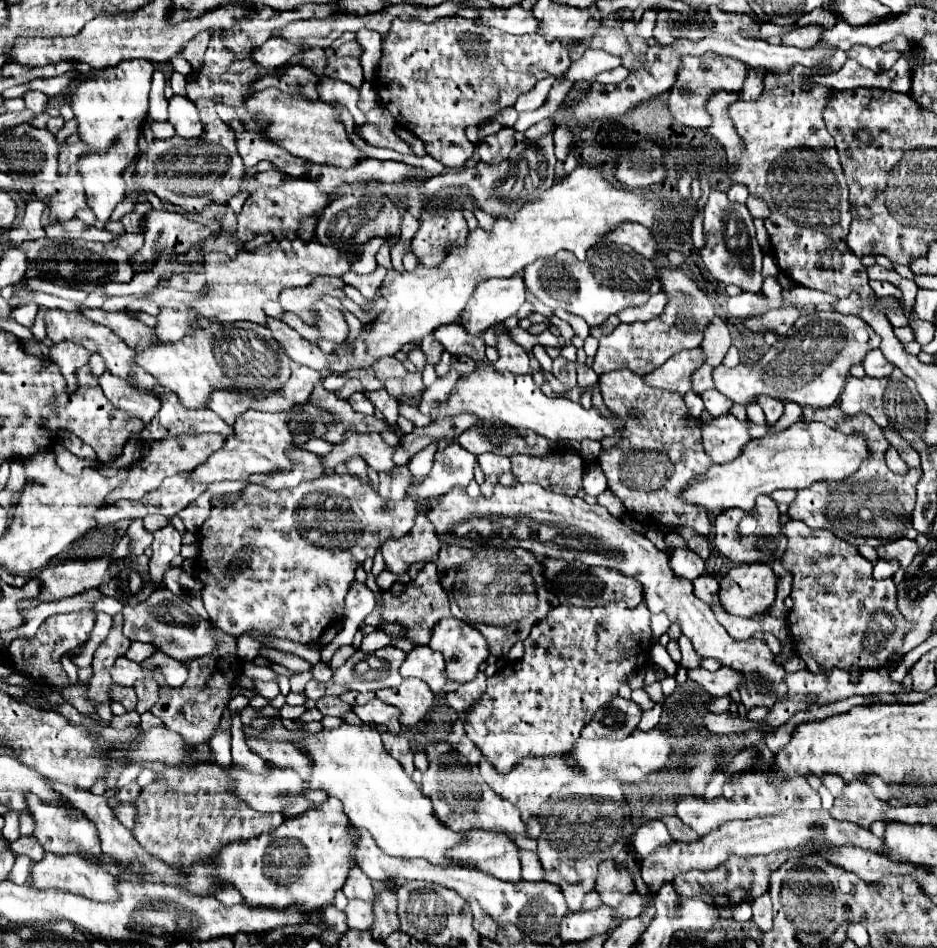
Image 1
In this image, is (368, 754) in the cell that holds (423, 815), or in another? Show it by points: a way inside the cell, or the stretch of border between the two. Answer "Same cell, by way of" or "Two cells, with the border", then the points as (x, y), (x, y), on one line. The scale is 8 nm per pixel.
Same cell, by way of (368, 767)

